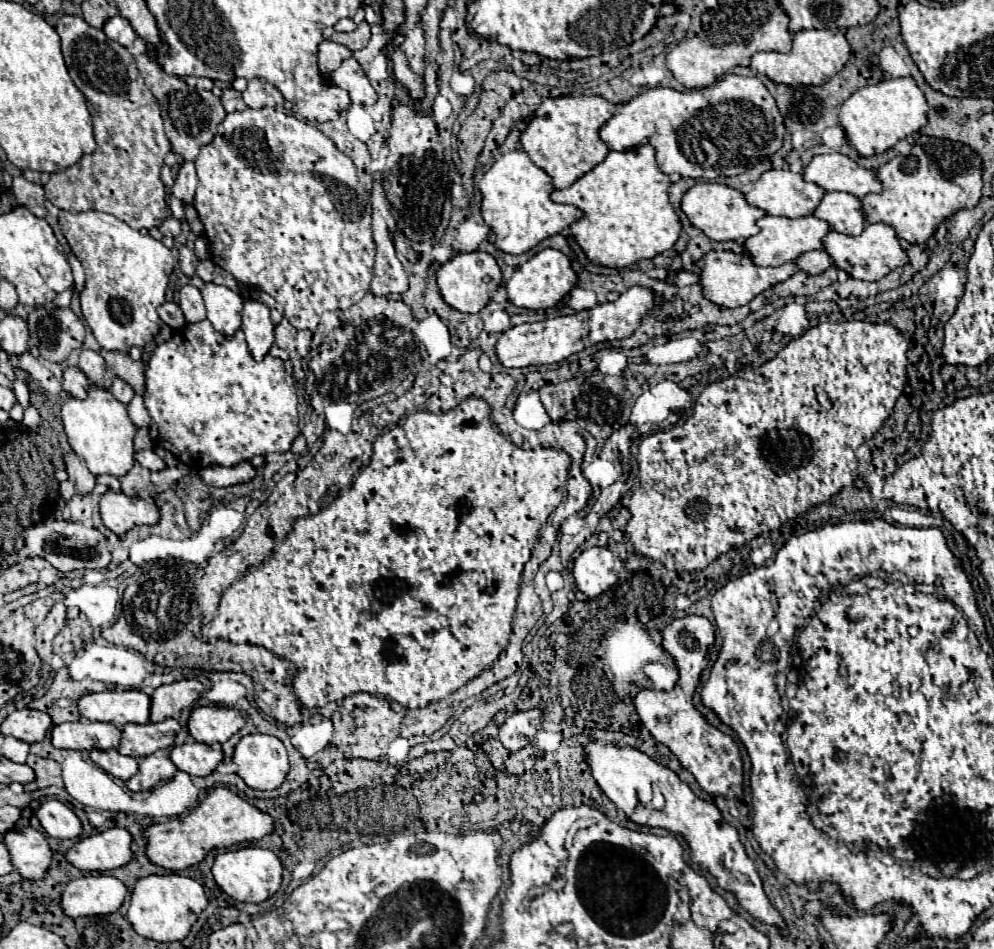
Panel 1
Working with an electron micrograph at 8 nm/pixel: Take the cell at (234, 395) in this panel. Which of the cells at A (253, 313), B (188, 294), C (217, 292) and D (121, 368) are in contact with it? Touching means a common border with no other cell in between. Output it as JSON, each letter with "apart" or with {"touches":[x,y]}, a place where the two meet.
{"A":{"touches":[248,348]},"B":{"touches":[196,321]},"C":{"touches":[220,331]},"D":{"touches":[144,380]}}

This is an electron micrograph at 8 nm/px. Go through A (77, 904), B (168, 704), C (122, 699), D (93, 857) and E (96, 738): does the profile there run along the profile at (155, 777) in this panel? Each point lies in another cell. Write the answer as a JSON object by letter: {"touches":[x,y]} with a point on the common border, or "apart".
{"A":"apart","B":"apart","C":"apart","D":"apart","E":"apart"}

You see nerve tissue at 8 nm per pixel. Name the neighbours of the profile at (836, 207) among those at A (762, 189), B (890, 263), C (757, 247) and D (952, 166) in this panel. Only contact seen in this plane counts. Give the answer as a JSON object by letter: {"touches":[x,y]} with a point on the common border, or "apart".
{"A":{"touches":[818,203]},"B":{"touches":[848,235]},"C":{"touches":[823,221]},"D":{"touches":[862,212]}}

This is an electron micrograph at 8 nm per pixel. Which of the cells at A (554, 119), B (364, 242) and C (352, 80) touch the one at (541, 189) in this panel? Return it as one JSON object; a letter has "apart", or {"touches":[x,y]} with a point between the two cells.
{"A":{"touches":[539,167]},"B":"apart","C":"apart"}

